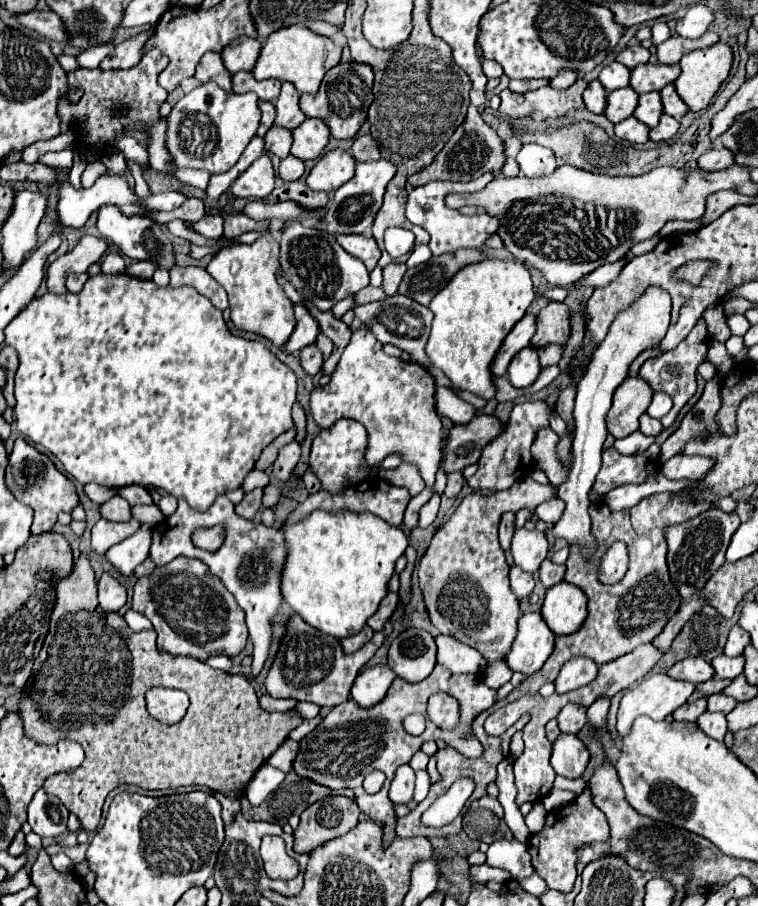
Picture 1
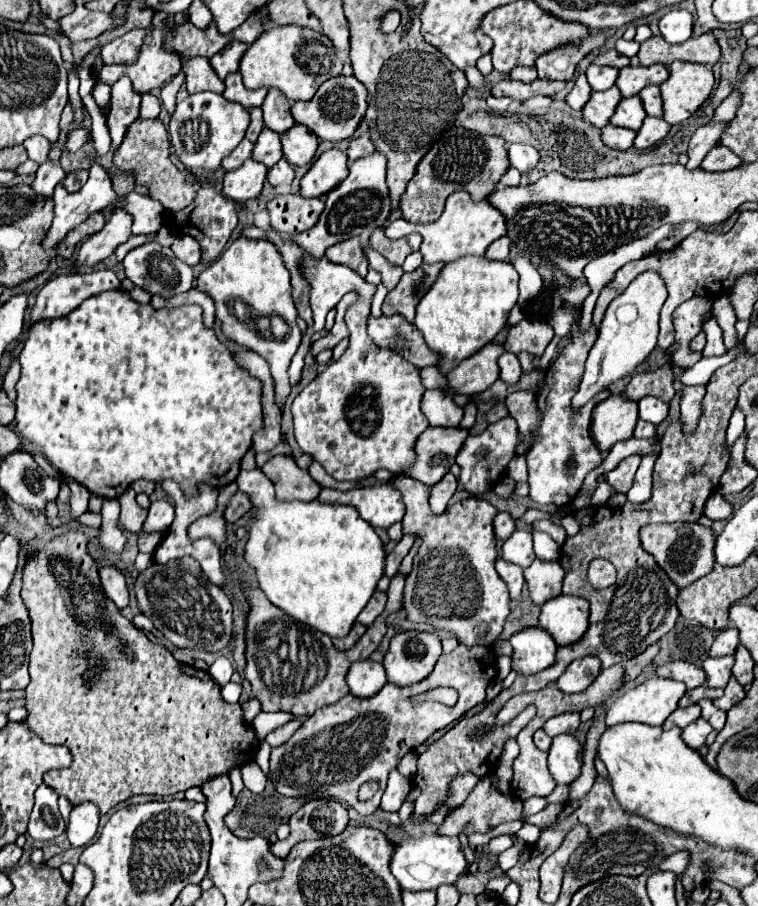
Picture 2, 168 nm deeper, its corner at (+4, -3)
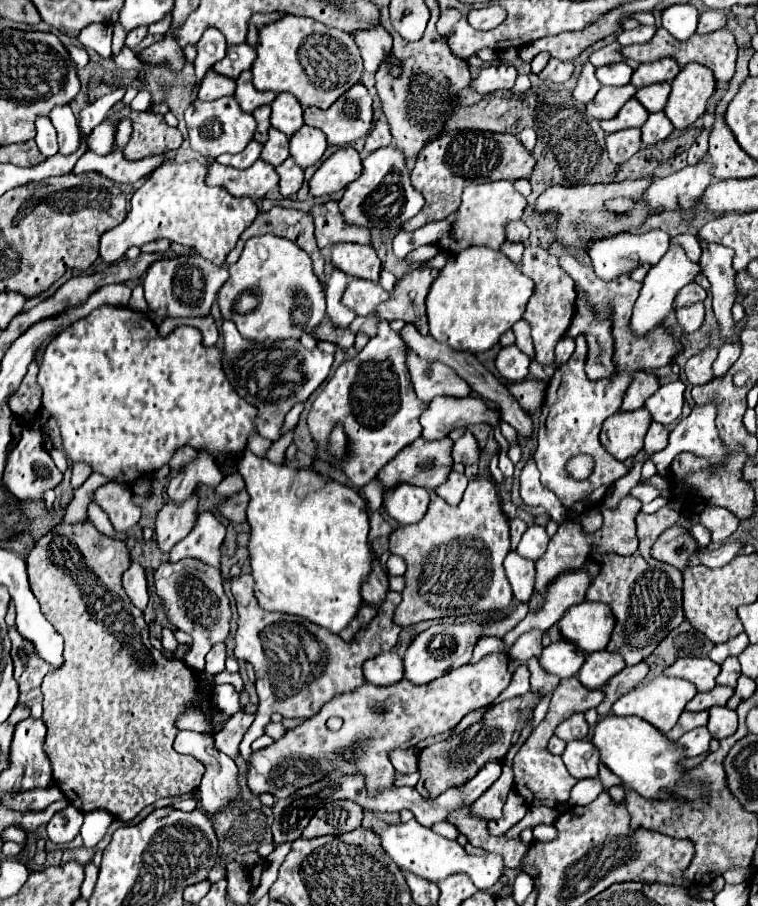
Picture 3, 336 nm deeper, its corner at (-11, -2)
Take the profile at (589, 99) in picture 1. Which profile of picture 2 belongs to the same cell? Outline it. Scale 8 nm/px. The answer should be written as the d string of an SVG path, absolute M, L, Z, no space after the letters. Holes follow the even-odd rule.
M578 75L578 79L576 79L576 85L574 85L574 89L566 95L566 103L572 107L572 109L576 109L576 111L580 111L582 107L584 107L584 103L588 101L588 97L590 97L590 93L592 93L592 89L588 87L588 81L586 81L586 75Z

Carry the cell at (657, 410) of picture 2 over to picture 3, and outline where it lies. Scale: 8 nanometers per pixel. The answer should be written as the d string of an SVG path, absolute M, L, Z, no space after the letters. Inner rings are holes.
M681 380L671 382L671 384L663 384L653 396L647 398L645 408L651 412L655 422L667 426L681 416L683 402L685 402L683 392L685 392L685 384Z

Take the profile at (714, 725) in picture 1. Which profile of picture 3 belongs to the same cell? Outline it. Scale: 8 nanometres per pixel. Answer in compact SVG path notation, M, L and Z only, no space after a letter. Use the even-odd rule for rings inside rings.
M707 726L695 728L695 730L691 730L689 734L683 734L677 742L685 748L687 758L691 758L691 756L697 756L697 754L709 750L709 744L711 744L711 732L707 730Z

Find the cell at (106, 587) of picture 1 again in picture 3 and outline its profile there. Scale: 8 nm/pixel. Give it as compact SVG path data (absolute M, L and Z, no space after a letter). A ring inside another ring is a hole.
M133 562L125 572L123 572L123 588L127 592L127 596L131 598L131 602L139 608L145 610L147 606L147 580L145 580L145 570L141 564Z

